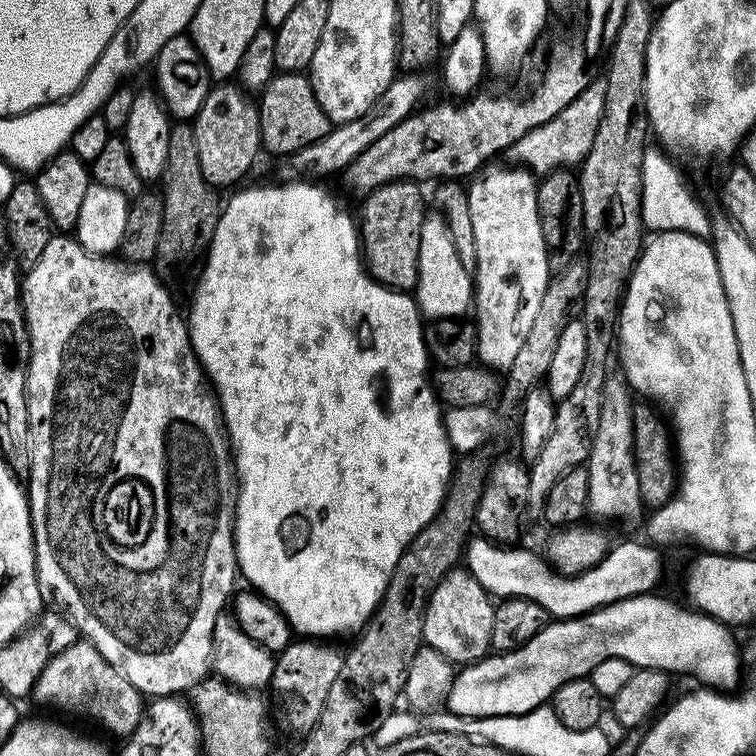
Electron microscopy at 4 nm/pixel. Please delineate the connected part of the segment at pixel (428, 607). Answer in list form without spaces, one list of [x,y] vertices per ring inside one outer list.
[[[463,567],[444,573],[424,605],[423,643],[441,652],[453,665],[474,664],[489,655],[494,630],[493,597]]]

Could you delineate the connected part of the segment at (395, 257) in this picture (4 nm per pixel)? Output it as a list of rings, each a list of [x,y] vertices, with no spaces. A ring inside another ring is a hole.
[[[409,179],[393,180],[392,183],[384,184],[380,188],[375,188],[373,192],[367,193],[363,197],[364,205],[360,208],[360,216],[358,212],[362,259],[366,265],[366,271],[372,279],[397,292],[411,293],[418,282],[420,235],[424,229],[426,219],[424,196],[420,193],[420,188],[419,183]]]

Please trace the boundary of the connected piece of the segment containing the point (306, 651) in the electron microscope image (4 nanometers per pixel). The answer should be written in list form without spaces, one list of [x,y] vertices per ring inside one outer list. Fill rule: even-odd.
[[[300,638],[275,657],[271,691],[280,695],[281,706],[296,718],[296,726],[302,734],[307,734],[318,722],[322,706],[326,706],[326,694],[330,694],[334,678],[338,678],[342,671],[345,653],[339,652],[332,644],[335,643],[320,638]]]

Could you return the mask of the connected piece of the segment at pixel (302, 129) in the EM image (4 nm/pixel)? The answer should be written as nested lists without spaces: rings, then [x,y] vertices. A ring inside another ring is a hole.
[[[273,76],[258,96],[260,110],[260,142],[265,153],[273,152],[276,156],[291,158],[296,152],[312,143],[326,138],[334,125],[332,119],[322,110],[312,81],[304,76]]]

